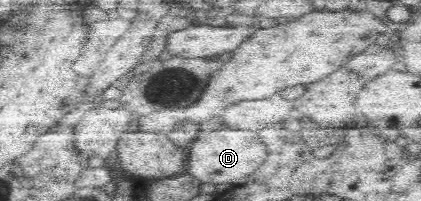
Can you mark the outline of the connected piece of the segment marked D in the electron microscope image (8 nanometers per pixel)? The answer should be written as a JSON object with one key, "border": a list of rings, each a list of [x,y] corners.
{"border":[[[222,129],[218,133],[198,135],[186,159],[186,173],[206,183],[232,183],[240,177],[247,178],[254,172],[254,169],[264,161],[264,157],[267,157],[266,153],[264,143],[254,133],[242,129]]]}

